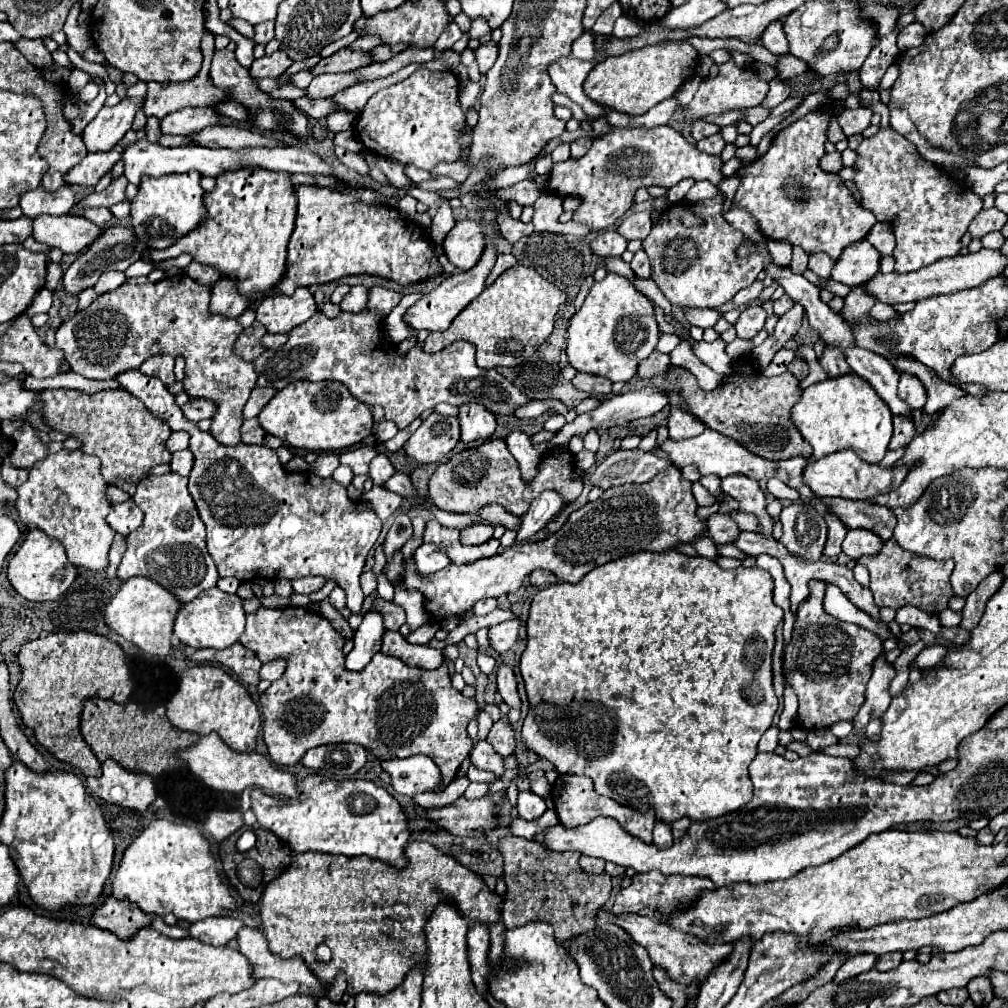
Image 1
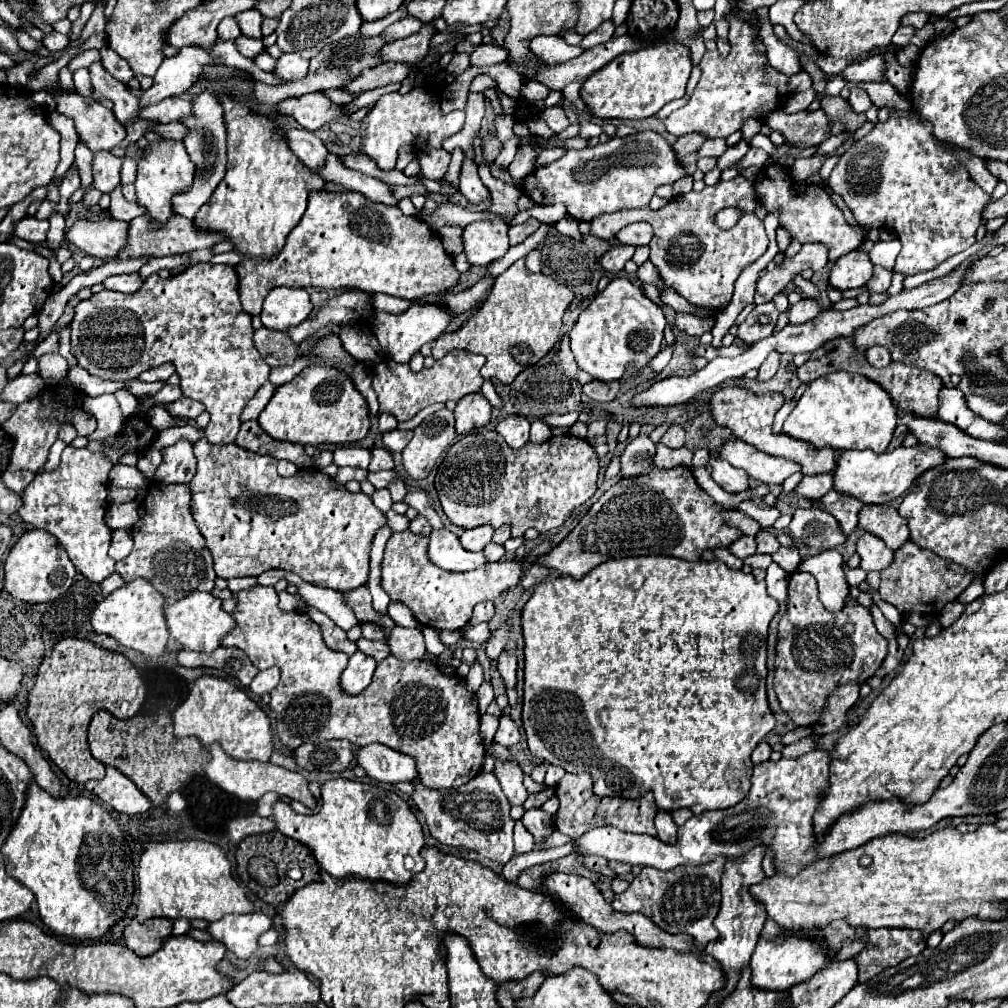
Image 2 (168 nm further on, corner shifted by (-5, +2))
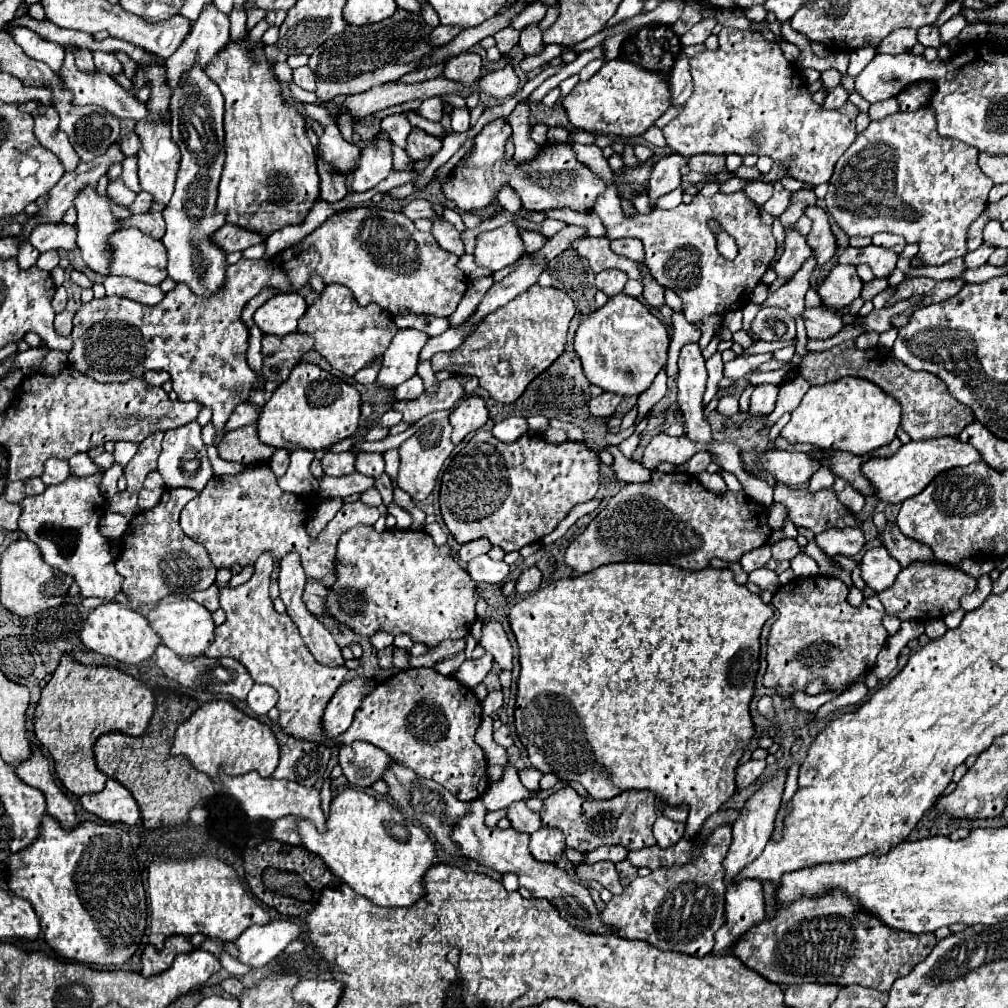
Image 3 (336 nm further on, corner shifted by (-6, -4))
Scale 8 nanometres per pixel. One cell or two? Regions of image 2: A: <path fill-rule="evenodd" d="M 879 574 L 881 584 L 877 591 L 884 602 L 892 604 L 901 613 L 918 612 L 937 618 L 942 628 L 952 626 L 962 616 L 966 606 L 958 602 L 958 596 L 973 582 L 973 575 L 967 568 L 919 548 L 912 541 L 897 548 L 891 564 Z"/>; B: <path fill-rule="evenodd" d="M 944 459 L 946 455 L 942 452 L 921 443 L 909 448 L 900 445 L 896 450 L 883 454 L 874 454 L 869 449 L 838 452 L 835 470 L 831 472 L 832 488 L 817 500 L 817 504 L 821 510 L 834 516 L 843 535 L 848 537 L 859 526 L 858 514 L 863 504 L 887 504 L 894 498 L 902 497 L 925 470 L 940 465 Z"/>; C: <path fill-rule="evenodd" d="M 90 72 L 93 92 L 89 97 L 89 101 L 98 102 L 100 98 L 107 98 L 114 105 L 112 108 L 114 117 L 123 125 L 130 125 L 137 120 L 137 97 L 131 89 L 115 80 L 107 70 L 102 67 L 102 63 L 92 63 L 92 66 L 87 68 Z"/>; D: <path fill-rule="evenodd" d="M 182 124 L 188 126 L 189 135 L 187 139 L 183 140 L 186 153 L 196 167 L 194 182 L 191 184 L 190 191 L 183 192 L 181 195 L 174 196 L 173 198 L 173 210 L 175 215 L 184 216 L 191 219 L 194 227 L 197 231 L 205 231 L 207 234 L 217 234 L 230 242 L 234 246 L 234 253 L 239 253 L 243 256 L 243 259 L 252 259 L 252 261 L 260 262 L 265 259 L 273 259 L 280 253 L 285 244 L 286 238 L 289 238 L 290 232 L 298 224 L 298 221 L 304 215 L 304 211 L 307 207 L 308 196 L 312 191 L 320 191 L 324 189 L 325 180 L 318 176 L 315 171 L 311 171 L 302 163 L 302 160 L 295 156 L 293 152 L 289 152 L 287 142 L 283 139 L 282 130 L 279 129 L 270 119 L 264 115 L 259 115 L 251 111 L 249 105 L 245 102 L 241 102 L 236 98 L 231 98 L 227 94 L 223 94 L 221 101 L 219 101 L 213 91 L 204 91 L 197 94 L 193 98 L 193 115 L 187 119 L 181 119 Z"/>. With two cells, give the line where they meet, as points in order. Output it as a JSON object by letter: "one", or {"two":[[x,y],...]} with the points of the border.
{"A":{"two":[[957,599],[949,601],[939,612],[938,617]]},"B":{"two":[[832,489],[841,494],[851,495],[863,503]]},"C":"one","D":{"two":[[221,101],[226,142],[224,175],[192,219]]}}

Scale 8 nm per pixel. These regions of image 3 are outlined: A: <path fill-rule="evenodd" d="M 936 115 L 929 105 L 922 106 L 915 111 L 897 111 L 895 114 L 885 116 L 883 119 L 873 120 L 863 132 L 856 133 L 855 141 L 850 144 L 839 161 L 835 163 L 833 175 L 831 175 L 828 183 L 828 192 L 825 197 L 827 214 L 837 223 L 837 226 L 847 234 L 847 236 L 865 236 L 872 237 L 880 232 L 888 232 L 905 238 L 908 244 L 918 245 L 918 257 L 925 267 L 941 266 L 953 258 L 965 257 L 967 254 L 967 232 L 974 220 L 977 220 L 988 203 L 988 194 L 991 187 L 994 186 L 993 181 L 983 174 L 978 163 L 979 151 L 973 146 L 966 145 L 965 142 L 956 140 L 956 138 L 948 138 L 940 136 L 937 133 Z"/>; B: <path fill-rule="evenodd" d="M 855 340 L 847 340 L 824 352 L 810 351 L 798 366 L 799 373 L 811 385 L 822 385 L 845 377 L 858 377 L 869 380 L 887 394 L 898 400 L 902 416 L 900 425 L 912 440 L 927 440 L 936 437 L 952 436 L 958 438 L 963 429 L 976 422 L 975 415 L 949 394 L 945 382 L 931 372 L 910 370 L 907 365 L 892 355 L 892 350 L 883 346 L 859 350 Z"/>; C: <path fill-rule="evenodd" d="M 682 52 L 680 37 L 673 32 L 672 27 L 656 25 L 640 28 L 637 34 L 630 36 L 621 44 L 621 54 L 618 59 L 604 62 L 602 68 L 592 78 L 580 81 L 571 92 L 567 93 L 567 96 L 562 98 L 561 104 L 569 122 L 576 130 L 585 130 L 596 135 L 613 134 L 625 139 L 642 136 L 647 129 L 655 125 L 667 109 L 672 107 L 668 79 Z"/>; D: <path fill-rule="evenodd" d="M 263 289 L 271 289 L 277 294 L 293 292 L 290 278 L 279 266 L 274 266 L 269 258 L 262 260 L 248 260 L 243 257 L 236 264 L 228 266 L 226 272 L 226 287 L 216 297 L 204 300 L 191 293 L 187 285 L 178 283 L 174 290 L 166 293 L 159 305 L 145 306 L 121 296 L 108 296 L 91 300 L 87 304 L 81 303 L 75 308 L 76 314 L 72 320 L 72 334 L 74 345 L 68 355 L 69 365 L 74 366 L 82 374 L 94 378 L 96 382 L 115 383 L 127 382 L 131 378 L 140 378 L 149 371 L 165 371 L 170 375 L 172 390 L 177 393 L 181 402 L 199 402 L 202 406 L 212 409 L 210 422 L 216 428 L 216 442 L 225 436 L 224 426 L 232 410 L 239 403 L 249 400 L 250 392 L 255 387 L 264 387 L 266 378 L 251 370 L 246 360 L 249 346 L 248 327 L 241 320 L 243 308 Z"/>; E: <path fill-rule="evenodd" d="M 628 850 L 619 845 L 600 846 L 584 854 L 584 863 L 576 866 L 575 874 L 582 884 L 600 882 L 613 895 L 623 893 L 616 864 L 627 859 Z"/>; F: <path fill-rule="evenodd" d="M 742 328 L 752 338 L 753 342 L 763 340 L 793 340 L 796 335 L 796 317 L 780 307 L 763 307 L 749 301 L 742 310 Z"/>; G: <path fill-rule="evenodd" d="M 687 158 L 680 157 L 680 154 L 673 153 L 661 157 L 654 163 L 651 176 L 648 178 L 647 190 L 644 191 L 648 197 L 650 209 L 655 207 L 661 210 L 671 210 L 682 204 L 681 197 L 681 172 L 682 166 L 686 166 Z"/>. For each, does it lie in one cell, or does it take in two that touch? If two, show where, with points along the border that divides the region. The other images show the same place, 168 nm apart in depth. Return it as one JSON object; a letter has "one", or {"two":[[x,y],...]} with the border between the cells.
{"A":"one","B":"one","C":{"two":[[618,59],[624,59],[640,65],[651,72],[660,73],[667,79]]},"D":"one","E":{"two":[[584,863],[608,860],[615,864]]},"F":{"two":[[761,307],[754,315],[751,323],[751,330],[760,339]]},"G":{"two":[[680,187],[675,187],[661,196],[655,202],[656,206]]}}

